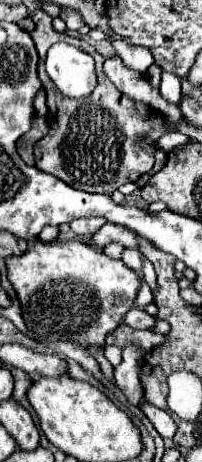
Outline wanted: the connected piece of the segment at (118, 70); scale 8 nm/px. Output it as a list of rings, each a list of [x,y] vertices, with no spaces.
[[[119,57],[107,59],[103,65],[103,71],[111,79],[111,83],[129,99],[133,99],[137,103],[145,103],[147,107],[151,107],[155,111],[163,111],[163,115],[173,123],[177,123],[179,117],[183,117],[181,109],[167,105],[167,101],[159,95],[159,89],[151,87],[149,81],[145,79],[145,75],[135,73],[129,67],[125,67]]]

